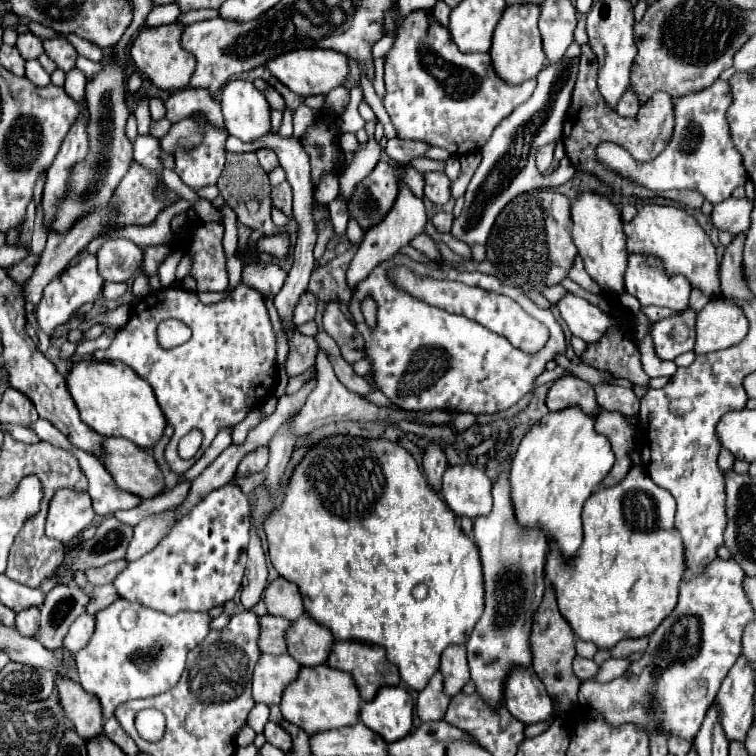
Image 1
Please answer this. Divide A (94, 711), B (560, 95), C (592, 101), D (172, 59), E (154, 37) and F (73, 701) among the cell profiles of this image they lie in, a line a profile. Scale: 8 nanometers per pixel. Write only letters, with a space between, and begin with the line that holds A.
A F
B
C
D E

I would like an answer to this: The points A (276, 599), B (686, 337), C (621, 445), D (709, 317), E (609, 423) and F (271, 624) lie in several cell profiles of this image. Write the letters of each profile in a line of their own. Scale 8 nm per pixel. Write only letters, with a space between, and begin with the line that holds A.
A
B
C E
D
F

